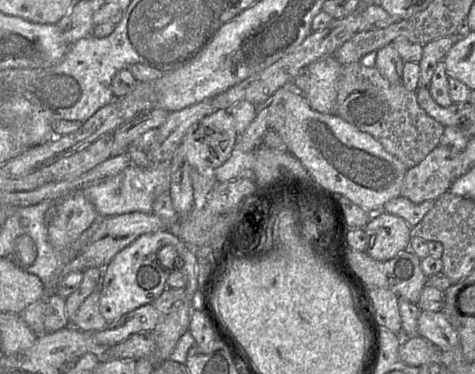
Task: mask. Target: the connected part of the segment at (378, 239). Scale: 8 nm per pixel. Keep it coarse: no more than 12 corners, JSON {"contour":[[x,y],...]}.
{"contour":[[383,211],[364,231],[366,253],[387,261],[409,247],[411,226]]}

